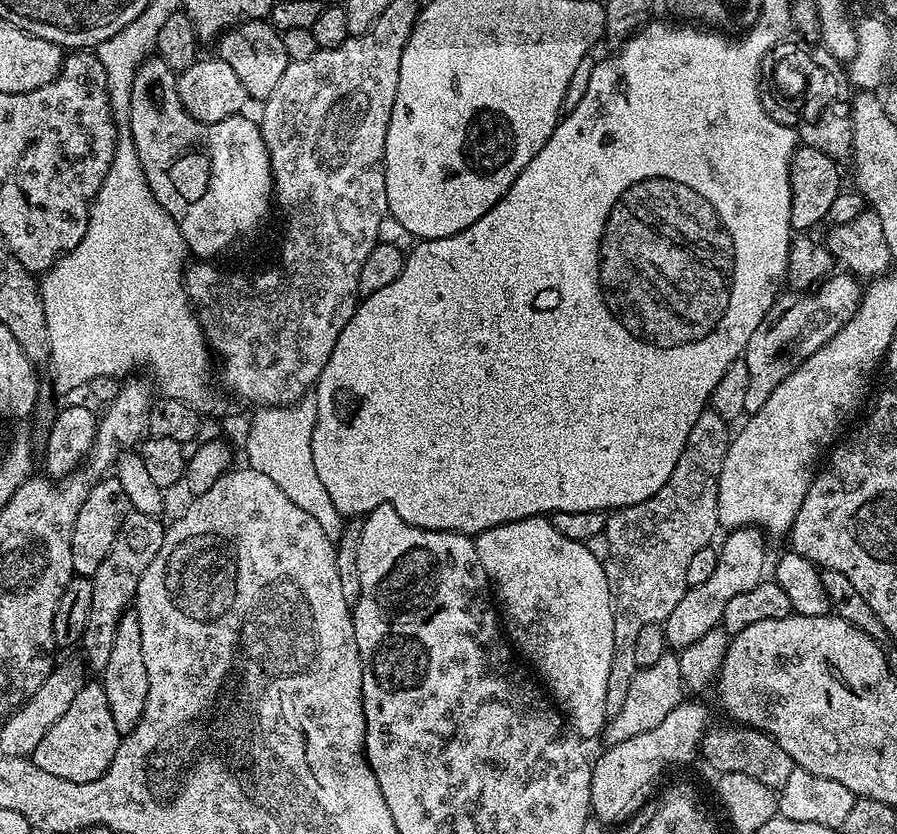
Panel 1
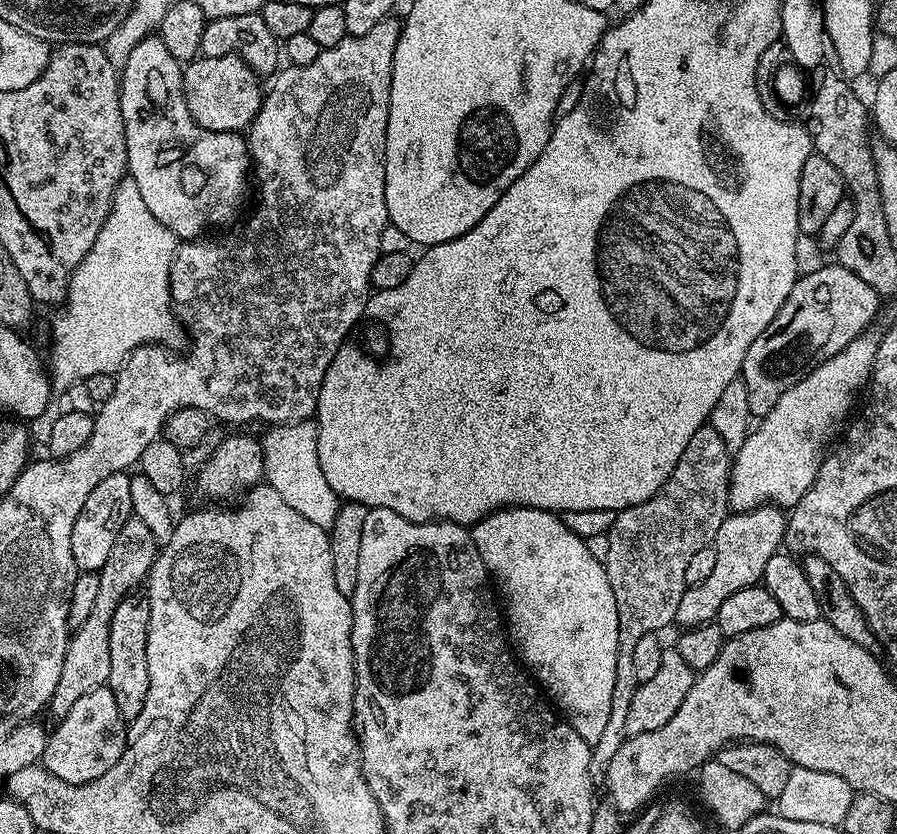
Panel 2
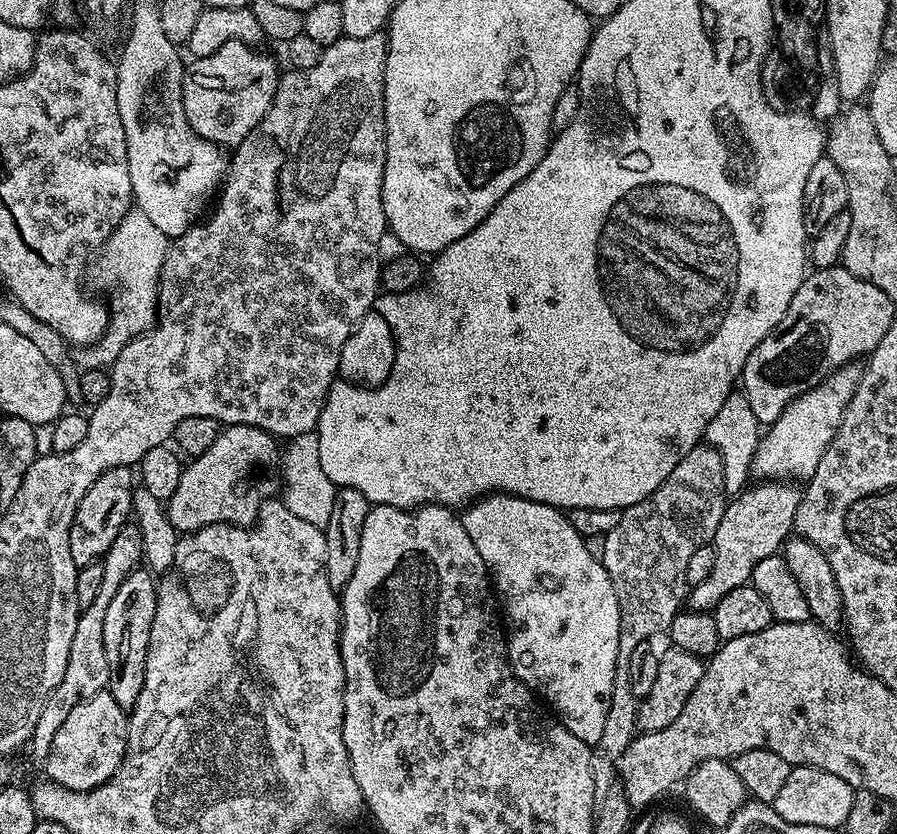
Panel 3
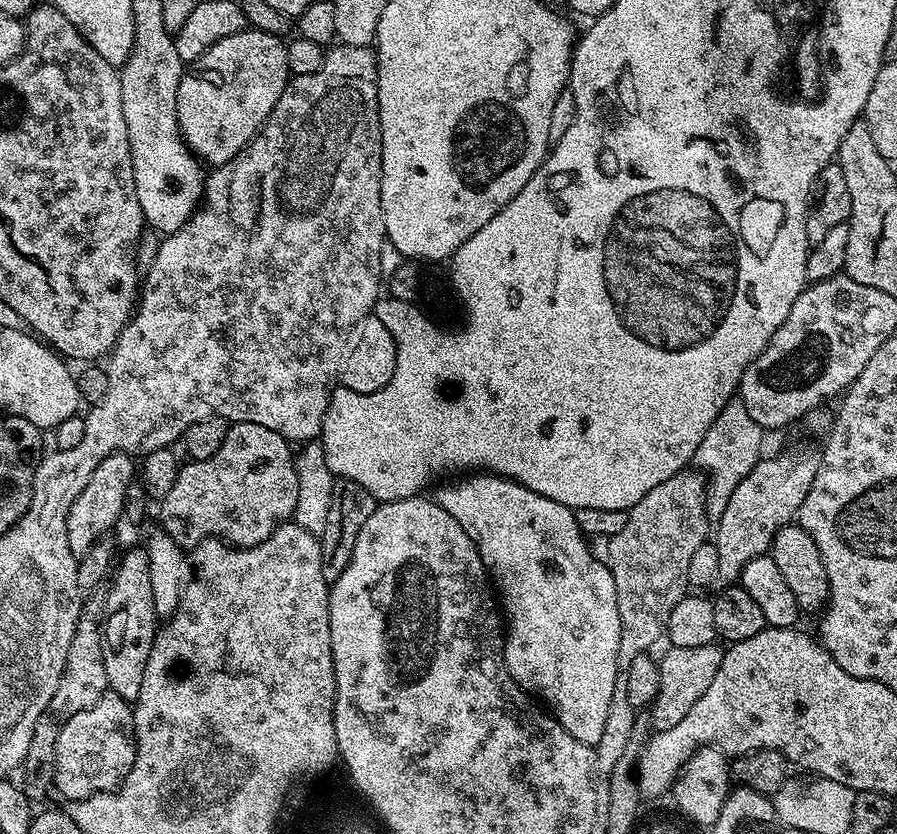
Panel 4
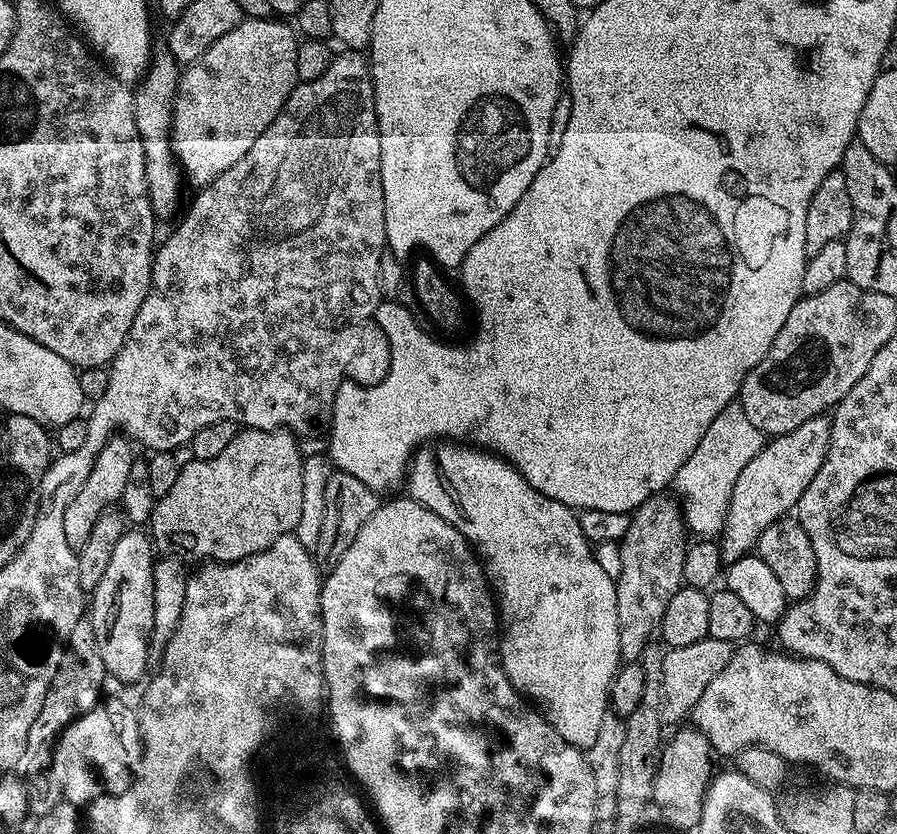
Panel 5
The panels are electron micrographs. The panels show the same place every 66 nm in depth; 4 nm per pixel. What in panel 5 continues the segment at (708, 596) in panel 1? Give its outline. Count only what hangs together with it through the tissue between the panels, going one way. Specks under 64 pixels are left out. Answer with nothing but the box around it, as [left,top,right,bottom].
[719,415,832,562]

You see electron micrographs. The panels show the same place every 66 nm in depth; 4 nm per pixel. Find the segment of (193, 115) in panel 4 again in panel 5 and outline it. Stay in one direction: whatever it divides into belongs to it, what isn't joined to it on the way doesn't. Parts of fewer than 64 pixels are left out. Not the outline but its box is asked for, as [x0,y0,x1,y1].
[172,18,298,186]

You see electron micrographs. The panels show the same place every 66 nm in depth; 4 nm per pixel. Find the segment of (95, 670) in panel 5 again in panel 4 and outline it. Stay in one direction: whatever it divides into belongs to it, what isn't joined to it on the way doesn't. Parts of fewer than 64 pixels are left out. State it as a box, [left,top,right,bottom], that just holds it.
[32,598,108,750]

